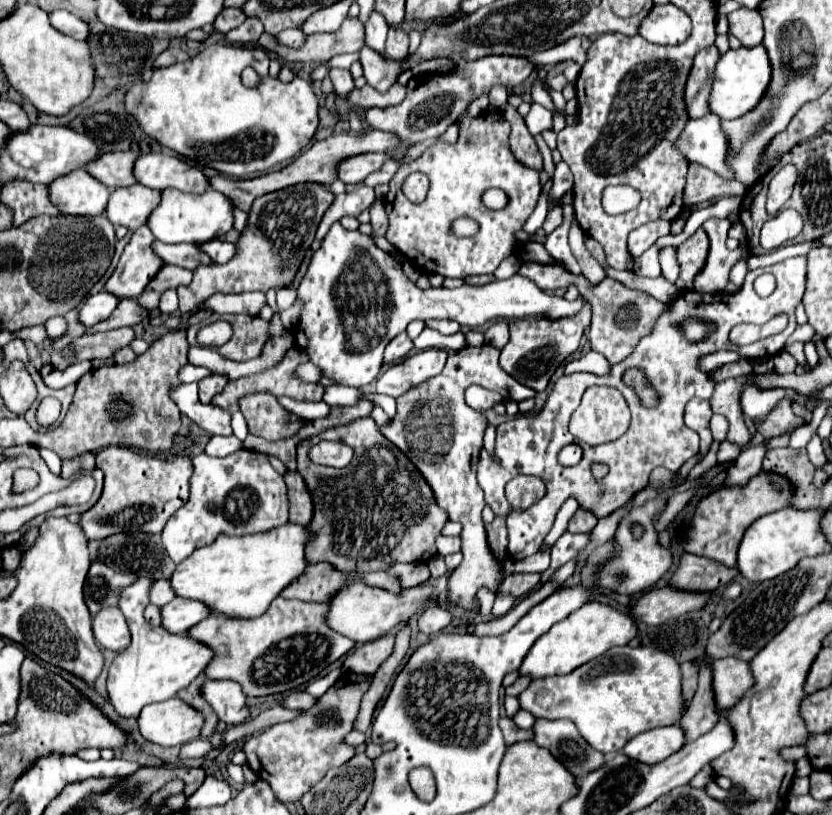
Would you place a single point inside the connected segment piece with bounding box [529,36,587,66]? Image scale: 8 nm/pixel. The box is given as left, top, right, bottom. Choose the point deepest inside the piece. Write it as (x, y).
(572, 49)

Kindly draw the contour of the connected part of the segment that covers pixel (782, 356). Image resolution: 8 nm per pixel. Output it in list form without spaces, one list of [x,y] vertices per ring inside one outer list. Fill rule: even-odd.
[[[786,350],[780,351],[773,357],[774,372],[777,374],[794,373],[797,362]]]

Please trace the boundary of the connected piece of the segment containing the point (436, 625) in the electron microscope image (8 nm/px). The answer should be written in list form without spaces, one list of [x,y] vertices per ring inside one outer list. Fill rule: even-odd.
[[[429,606],[423,610],[423,614],[419,616],[419,628],[423,634],[427,636],[435,636],[439,634],[449,622],[451,622],[451,614],[439,606]]]

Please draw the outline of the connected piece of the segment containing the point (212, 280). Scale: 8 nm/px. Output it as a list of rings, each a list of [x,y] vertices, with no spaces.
[[[315,182],[295,184],[257,198],[249,212],[249,226],[245,228],[241,240],[237,242],[237,254],[227,264],[197,268],[193,272],[193,282],[177,290],[179,312],[195,312],[201,302],[205,302],[209,296],[217,292],[221,294],[241,294],[253,290],[267,292],[269,288],[289,286],[307,248],[311,251],[320,248],[321,242],[313,241],[313,238],[333,198],[335,196],[327,186]]]

